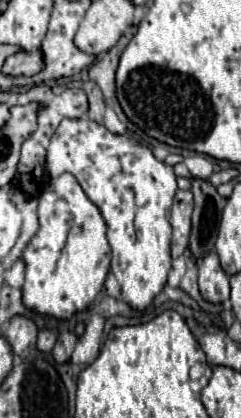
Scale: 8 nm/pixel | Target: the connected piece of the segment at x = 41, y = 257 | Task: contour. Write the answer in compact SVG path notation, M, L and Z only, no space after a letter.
M62 173L52 179L38 201L38 233L32 237L28 247L24 249L22 261L26 265L26 281L22 285L22 303L26 309L54 317L54 319L70 319L74 313L84 311L96 299L96 295L104 287L104 279L110 271L110 245L106 239L106 221L100 209L86 197L80 183L74 175Z

